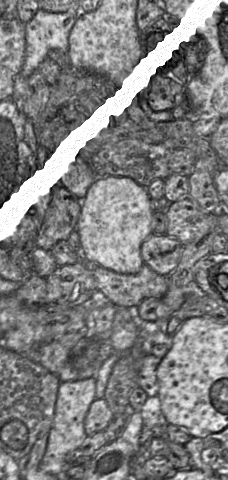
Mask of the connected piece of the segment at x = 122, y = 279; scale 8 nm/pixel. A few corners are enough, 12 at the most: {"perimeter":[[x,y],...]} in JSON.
{"perimeter":[[91,264],[96,289],[120,307],[161,299],[168,279],[144,264],[121,274]]}

